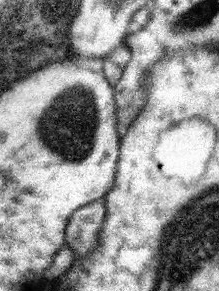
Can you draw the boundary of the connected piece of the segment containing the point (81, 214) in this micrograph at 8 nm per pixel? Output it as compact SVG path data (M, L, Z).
M102 198L87 203L71 215L65 243L74 250L75 261L95 250L106 210L105 198Z

